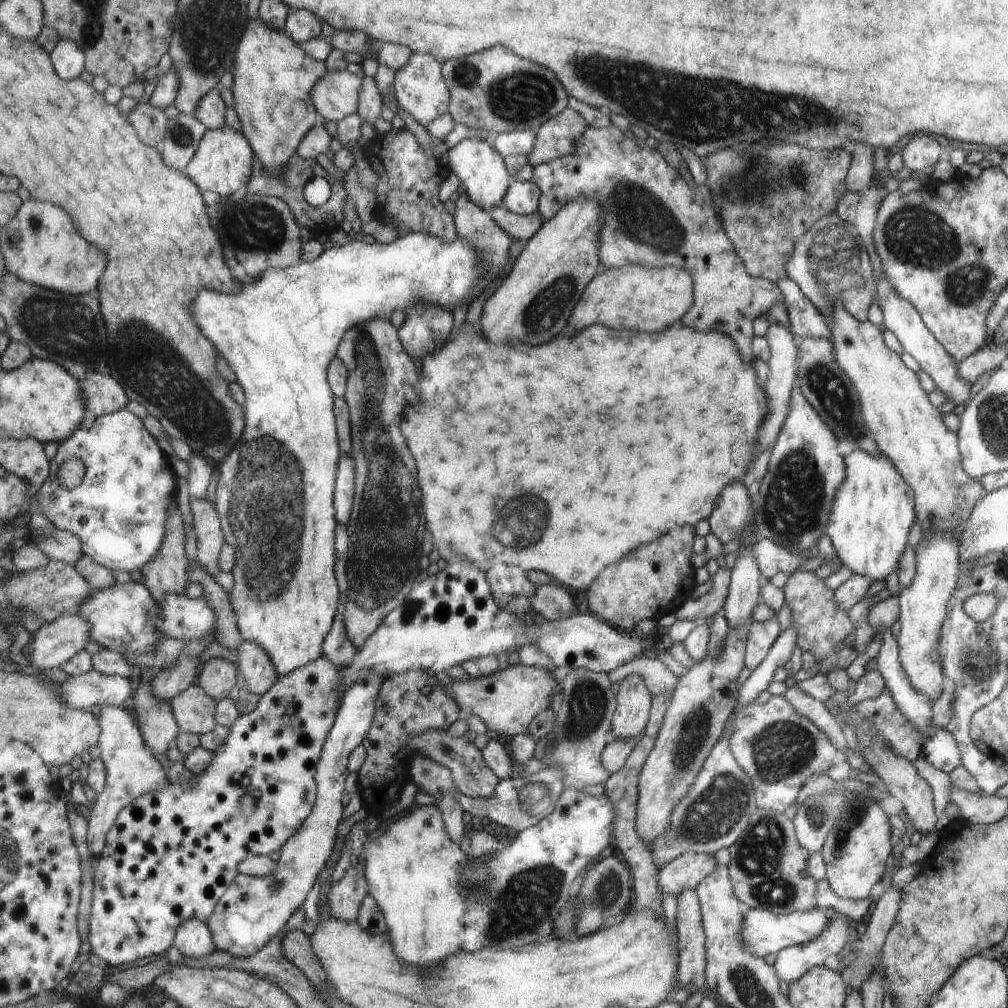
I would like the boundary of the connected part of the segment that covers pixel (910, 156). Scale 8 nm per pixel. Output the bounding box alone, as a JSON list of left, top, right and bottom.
[902,136,940,176]

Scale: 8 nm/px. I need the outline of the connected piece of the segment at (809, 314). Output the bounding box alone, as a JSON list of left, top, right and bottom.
[775,278,830,341]

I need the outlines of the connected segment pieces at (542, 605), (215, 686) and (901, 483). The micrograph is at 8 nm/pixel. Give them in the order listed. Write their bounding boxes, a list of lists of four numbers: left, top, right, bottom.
[[532,583,579,622],[200,656,238,701],[828,448,915,582]]

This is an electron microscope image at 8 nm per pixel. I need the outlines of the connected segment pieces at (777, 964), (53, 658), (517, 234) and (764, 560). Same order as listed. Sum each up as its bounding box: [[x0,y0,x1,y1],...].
[[773,914,851,985],[28,612,92,670],[489,205,543,240],[752,539,813,580]]

